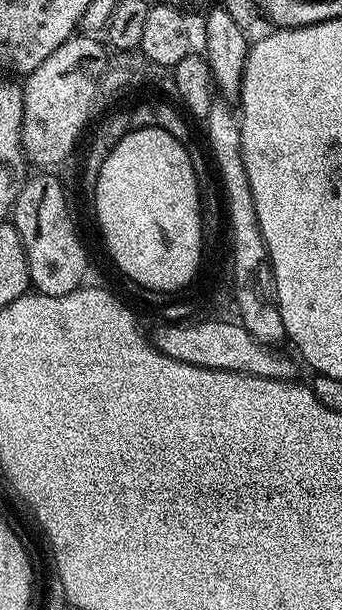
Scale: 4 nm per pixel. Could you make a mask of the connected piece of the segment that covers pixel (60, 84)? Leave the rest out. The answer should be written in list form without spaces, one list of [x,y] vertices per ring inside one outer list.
[[[86,33],[75,34],[64,41],[52,57],[40,61],[40,65],[36,65],[36,69],[25,76],[21,84],[22,151],[38,169],[54,169],[50,167],[64,162],[73,153],[90,119],[90,110],[94,107],[94,98],[100,95],[100,80],[108,60],[107,48],[102,48],[94,39],[97,38]]]

